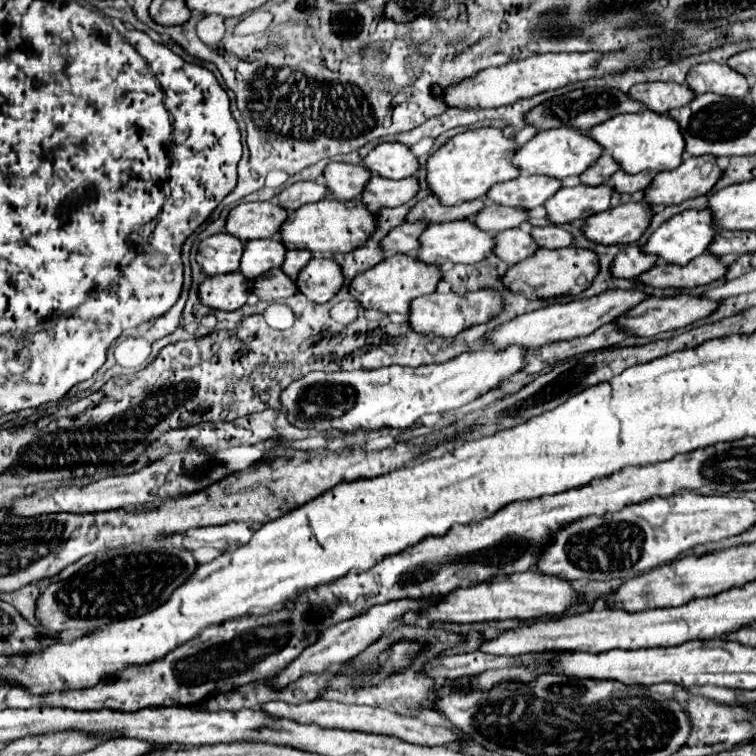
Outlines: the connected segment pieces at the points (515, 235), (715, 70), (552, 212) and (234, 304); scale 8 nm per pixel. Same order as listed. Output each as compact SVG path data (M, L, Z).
M520 227L496 233L494 253L500 259L504 259L508 265L514 265L514 263L520 263L520 261L532 257L538 249L540 249L540 245L532 239L532 235L522 231Z
M700 63L688 71L686 83L694 93L712 91L724 97L746 97L750 83L744 75L722 63Z
M612 185L562 187L544 203L544 207L548 209L548 219L552 223L570 223L574 219L588 219L592 213L610 209L612 193Z
M234 271L226 275L206 277L198 289L198 295L206 307L236 311L242 305L246 305L252 291L254 291L254 281L244 277L240 271Z

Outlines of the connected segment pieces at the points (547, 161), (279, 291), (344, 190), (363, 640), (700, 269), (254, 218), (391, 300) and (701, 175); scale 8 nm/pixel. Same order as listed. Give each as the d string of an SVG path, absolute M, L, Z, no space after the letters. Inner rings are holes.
M558 127L558 129L540 131L534 139L522 145L522 149L514 155L514 163L522 169L522 173L564 179L568 175L584 173L592 163L598 161L600 155L602 155L602 147L596 141L592 141L592 137L588 137L584 131L576 127Z
M272 269L264 277L256 279L256 291L254 291L262 301L280 301L288 299L294 293L298 293L298 285L292 277L288 277L282 269Z
M330 163L324 171L328 191L336 195L340 201L360 197L370 177L372 177L370 169L366 169L364 165L350 163Z
M424 599L424 601L390 601L384 605L376 605L368 611L364 611L358 617L352 617L348 621L342 621L340 625L334 625L332 629L324 629L322 635L308 647L304 649L304 653L300 657L296 657L296 661L292 661L288 665L288 669L284 669L284 673L280 673L278 677L274 677L270 681L270 685L274 687L284 687L290 681L296 681L298 677L302 677L302 673L322 673L326 669L330 669L336 663L348 661L352 657L356 657L360 651L364 651L370 643L374 643L378 637L382 637L382 631L386 629L388 623L396 621L396 617L400 617L400 613L404 613L404 609L418 609L420 603L432 603L434 599Z
M702 253L700 257L694 257L688 265L676 265L676 263L658 263L654 265L650 271L642 273L638 277L638 281L642 281L644 285L652 285L652 287L676 287L676 289L692 289L692 287L700 287L700 285L708 285L712 281L718 281L726 275L728 265L718 259L712 253Z
M256 201L236 205L226 221L226 231L242 241L278 237L288 211L274 201Z
M392 255L388 259L384 259L382 263L378 263L376 267L368 269L366 273L358 275L352 283L350 283L350 293L354 299L360 301L360 305L364 309L376 309L376 311L384 311L384 313L402 313L408 315L410 313L410 303L416 297L422 295L432 295L436 291L438 281L442 279L442 269L438 265L428 265L424 261L418 261L412 255ZM396 273L396 283L388 281L386 275L394 275Z
M690 157L672 171L660 171L652 181L652 189L646 189L646 201L652 207L660 203L678 205L686 199L710 193L722 175L724 169L718 165L716 157Z

